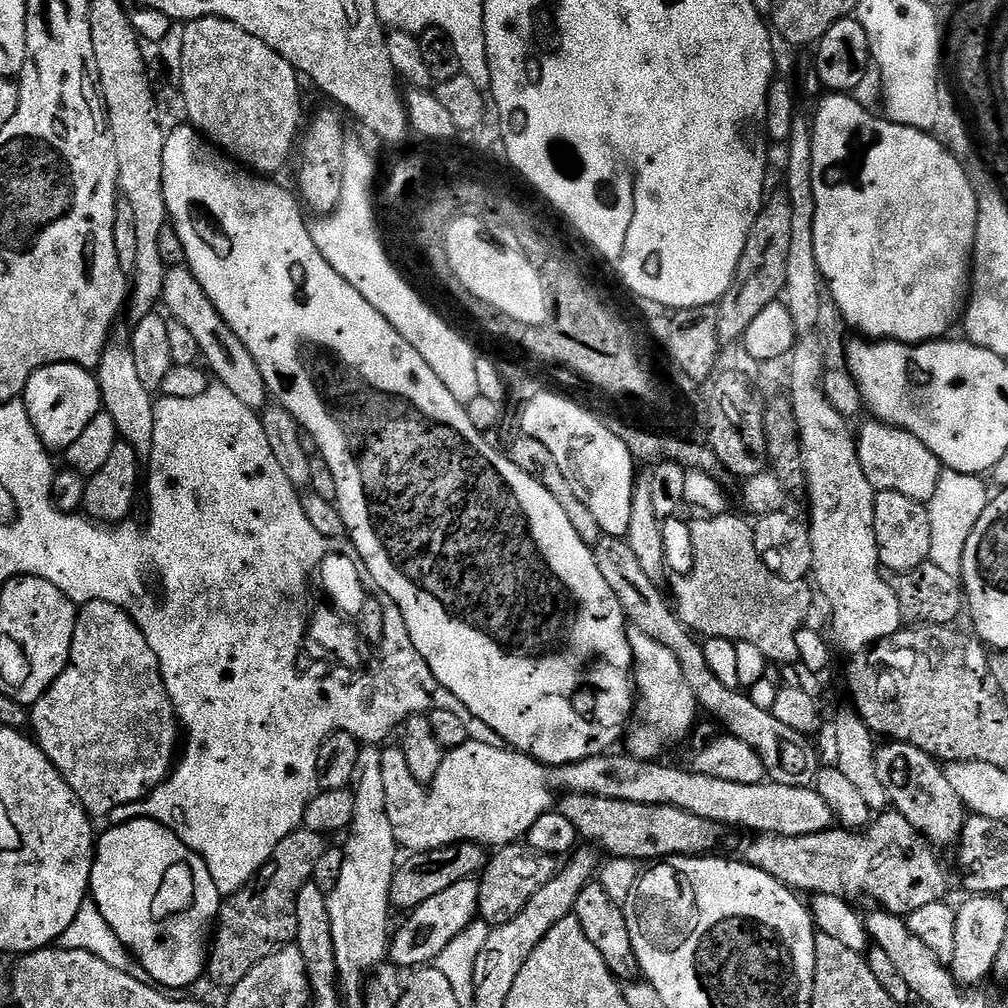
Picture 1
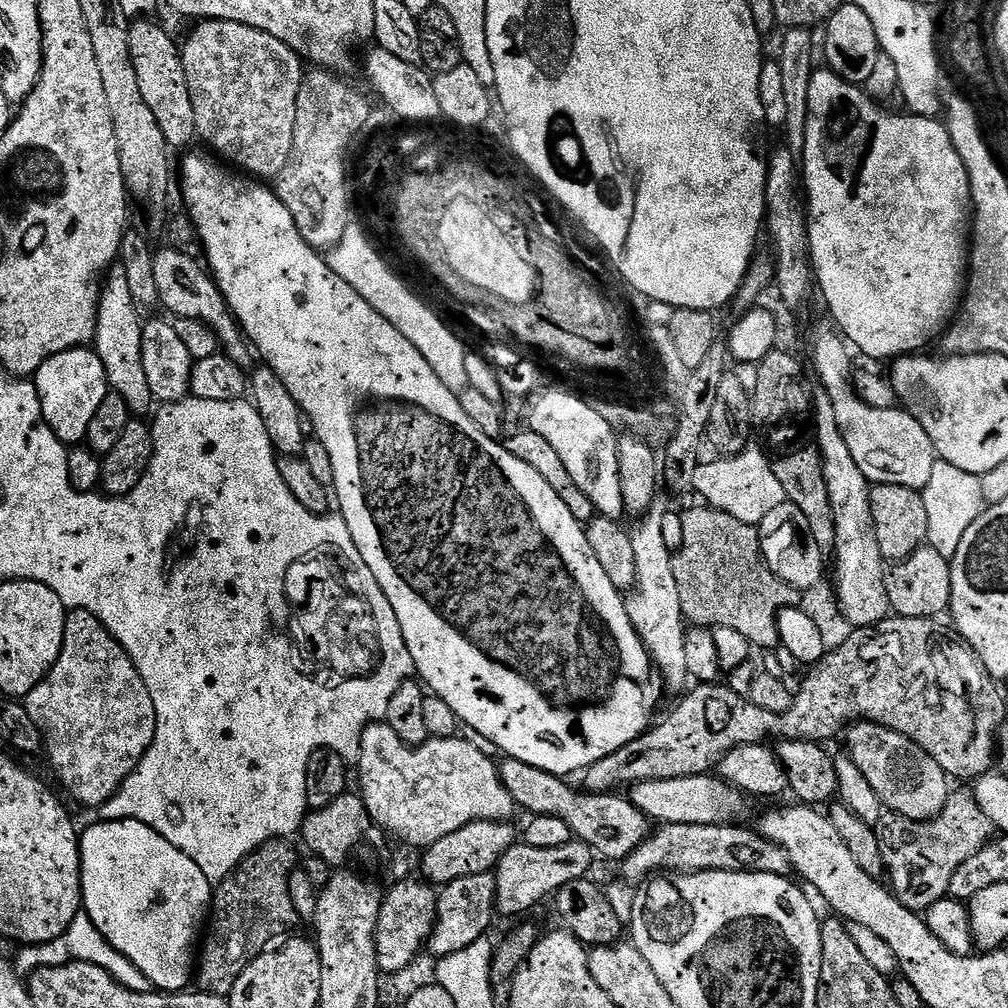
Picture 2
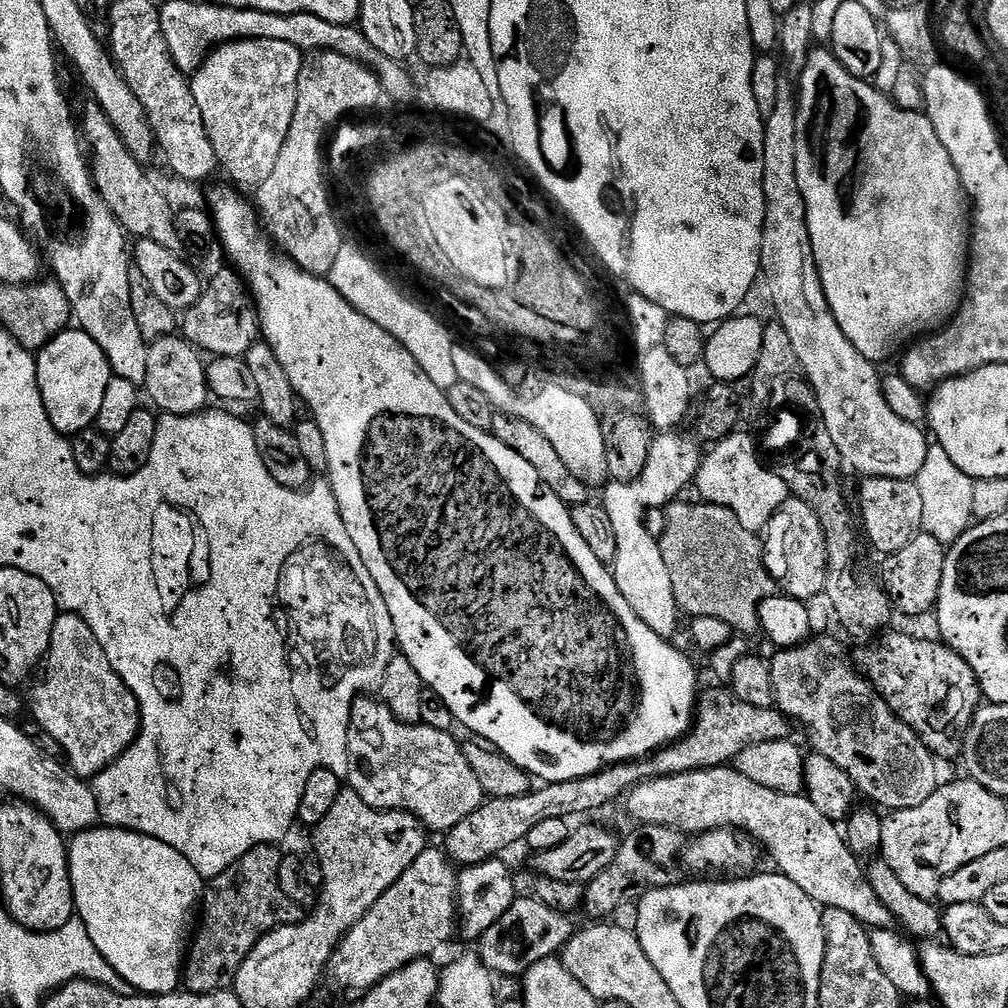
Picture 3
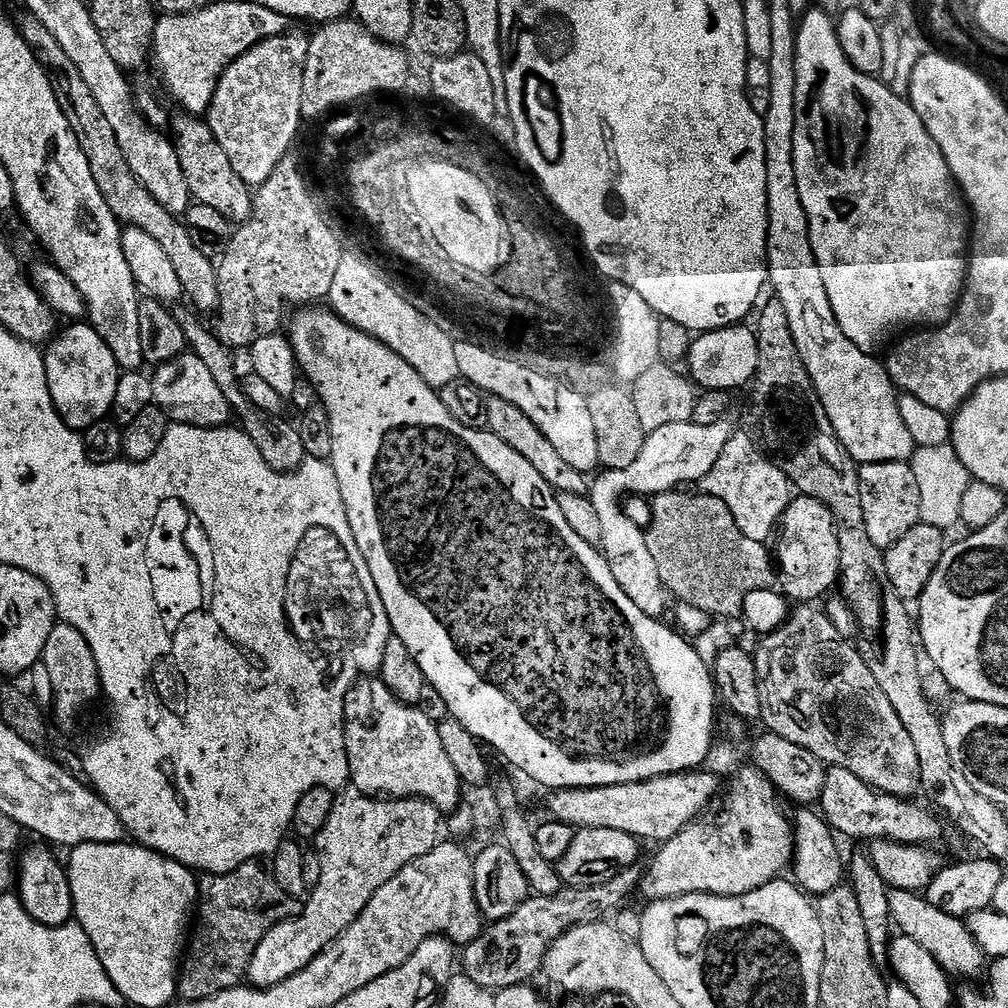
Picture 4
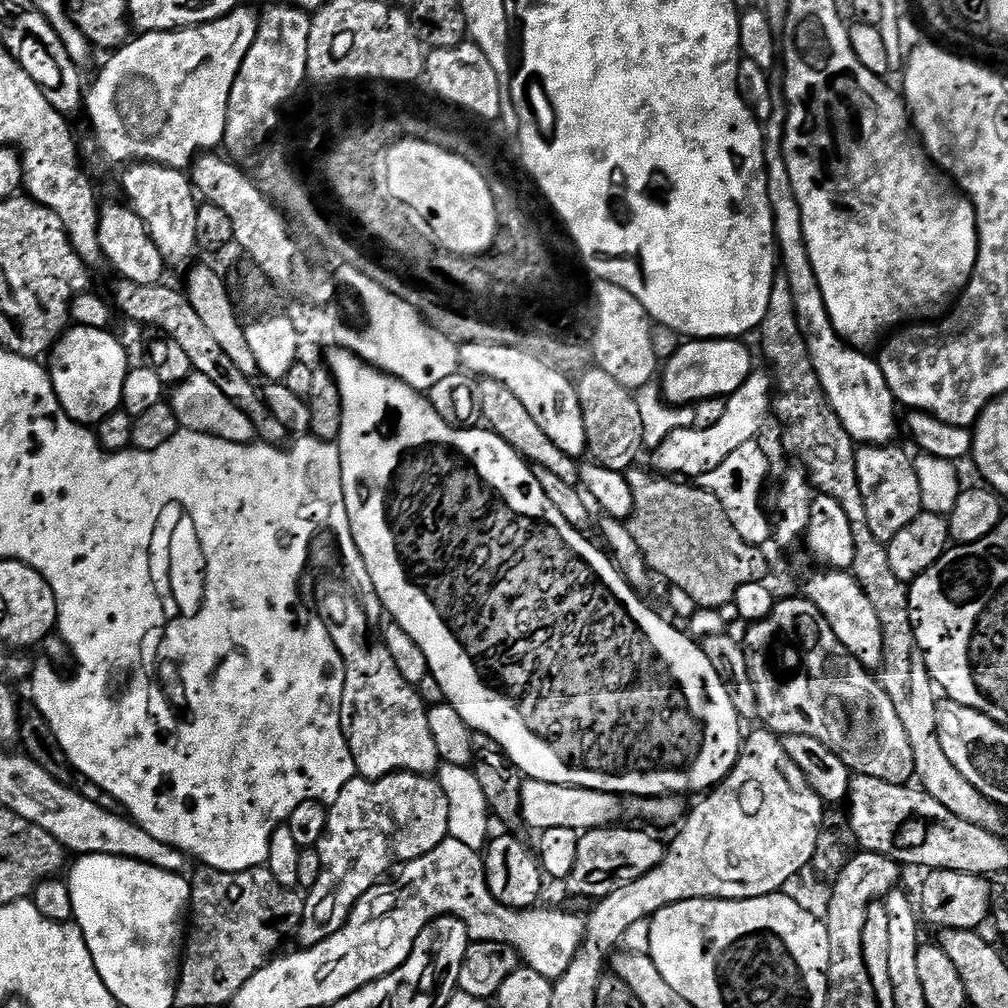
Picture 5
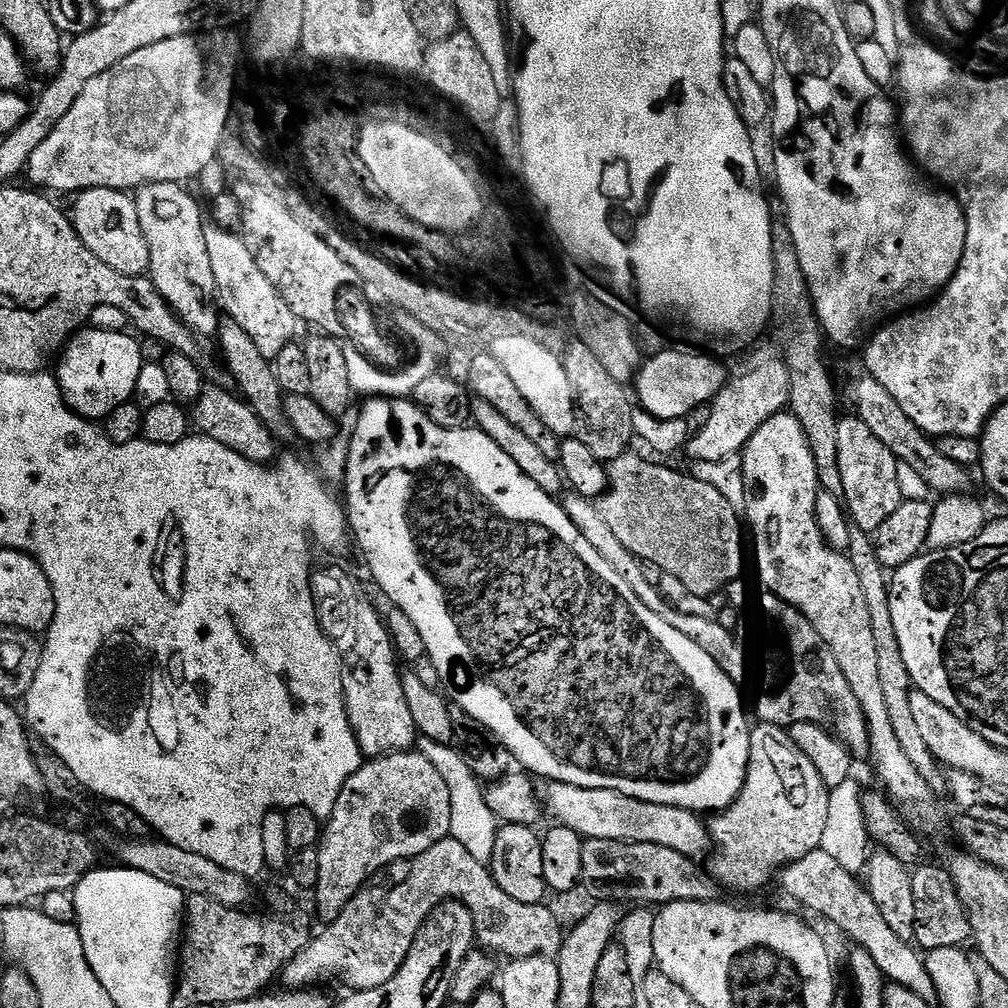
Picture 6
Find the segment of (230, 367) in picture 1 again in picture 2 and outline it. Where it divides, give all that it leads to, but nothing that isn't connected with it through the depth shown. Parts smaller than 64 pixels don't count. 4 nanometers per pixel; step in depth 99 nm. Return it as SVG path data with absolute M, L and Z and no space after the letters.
M167 246L161 248L154 258L154 282L158 286L161 305L165 309L169 308L174 314L173 317L182 320L201 320L216 335L217 345L222 349L223 355L232 359L238 367L251 369L252 360L254 361L253 349L236 317L228 309L228 304L220 293L220 287L206 271L205 265L200 260L186 258L186 254L178 254Z

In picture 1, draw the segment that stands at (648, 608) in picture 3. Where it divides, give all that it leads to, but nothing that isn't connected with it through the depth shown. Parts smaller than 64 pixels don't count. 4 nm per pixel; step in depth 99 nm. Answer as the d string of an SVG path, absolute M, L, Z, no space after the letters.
M629 627L628 641L632 647L634 665L634 707L626 729L626 752L636 760L656 762L671 744L678 743L691 730L698 713L696 695L684 681L678 658L674 658L662 642L654 642L654 638L634 627Z

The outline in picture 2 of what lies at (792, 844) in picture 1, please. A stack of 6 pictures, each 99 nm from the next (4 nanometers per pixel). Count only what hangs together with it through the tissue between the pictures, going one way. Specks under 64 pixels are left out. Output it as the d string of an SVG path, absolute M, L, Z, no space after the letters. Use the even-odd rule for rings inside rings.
M953 791L943 812L933 820L908 820L904 816L885 814L874 827L892 893L902 906L921 914L948 896L950 878L954 878L958 866L985 848L994 836L990 818L982 814L971 791ZM737 823L731 824L660 824L655 827L638 847L626 859L621 861L621 876L627 883L638 884L652 875L666 870L668 874L683 874L686 872L749 872L750 874L774 874L775 876L788 876L792 872L792 863L774 842L770 842L753 827L738 828Z

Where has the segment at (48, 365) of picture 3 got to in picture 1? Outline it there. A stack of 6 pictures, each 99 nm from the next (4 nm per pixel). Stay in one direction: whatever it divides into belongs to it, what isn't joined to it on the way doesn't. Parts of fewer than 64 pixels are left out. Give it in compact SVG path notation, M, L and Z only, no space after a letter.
M51 364L38 370L24 387L22 402L30 414L30 422L49 450L67 450L71 444L78 442L82 430L102 410L100 399L100 381L87 368L76 364Z

